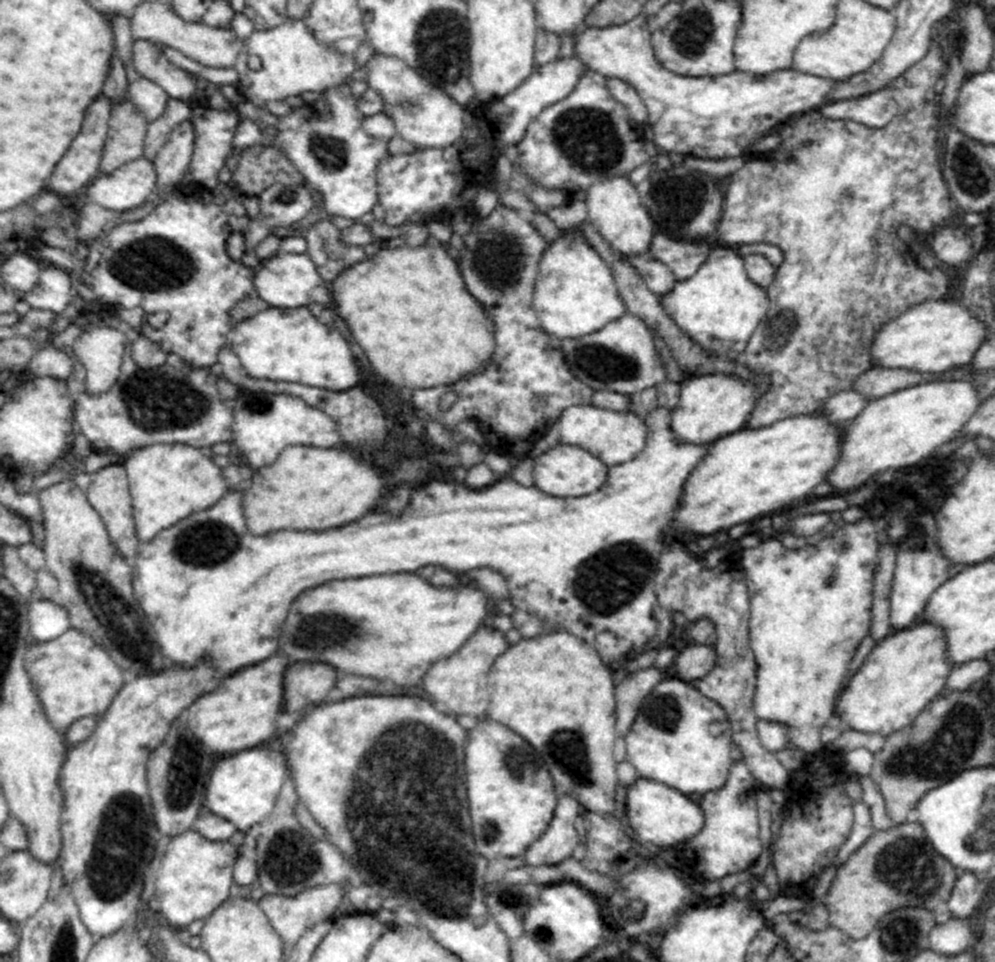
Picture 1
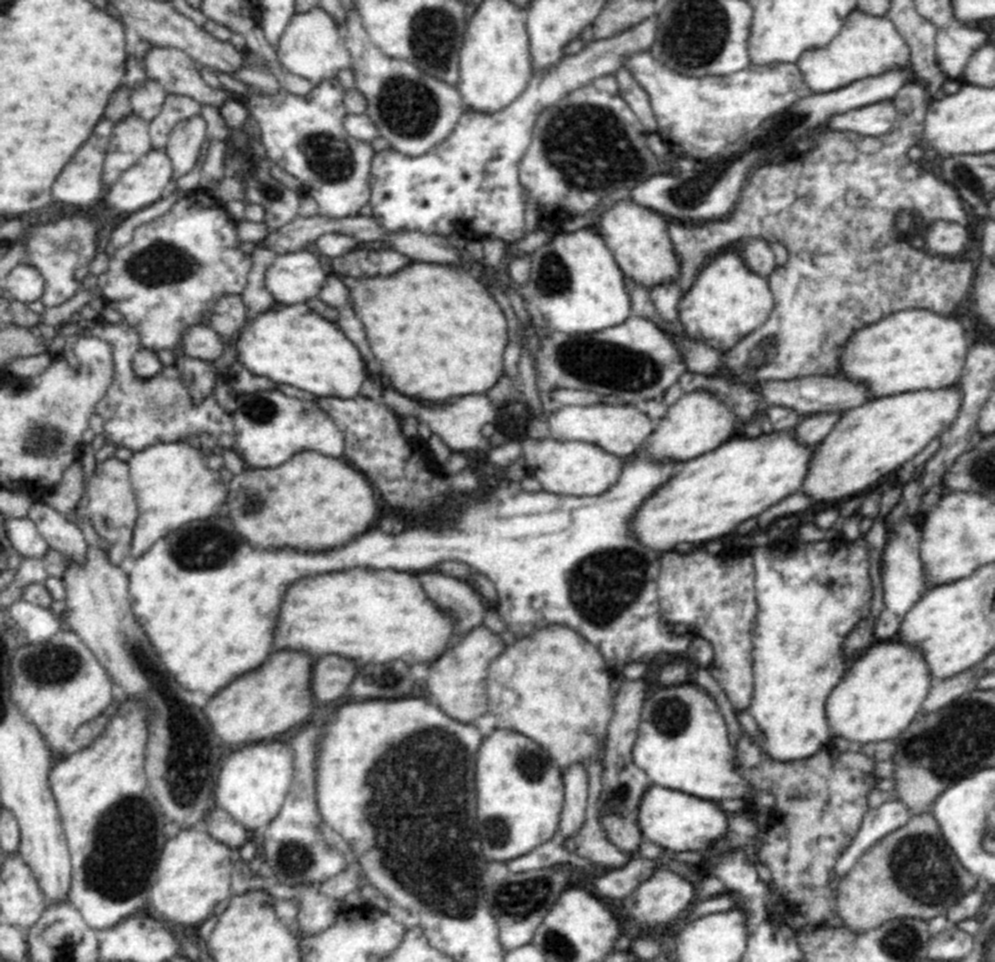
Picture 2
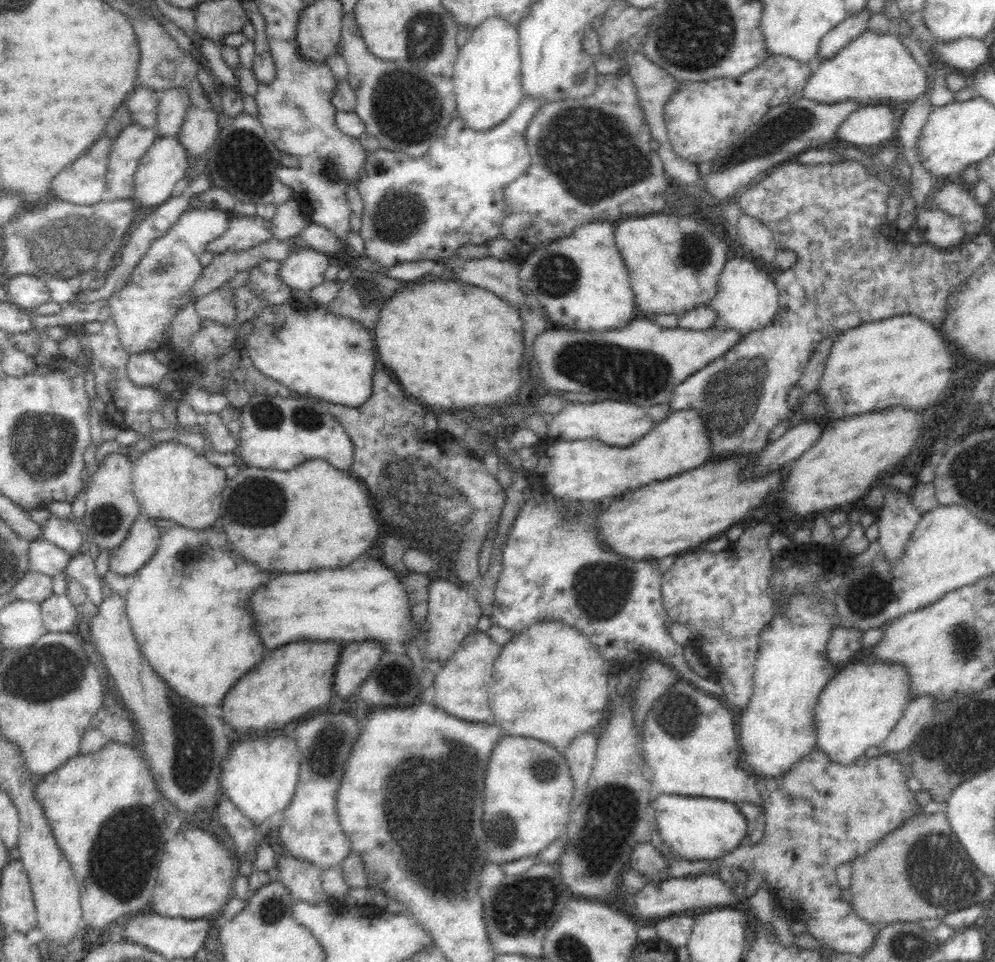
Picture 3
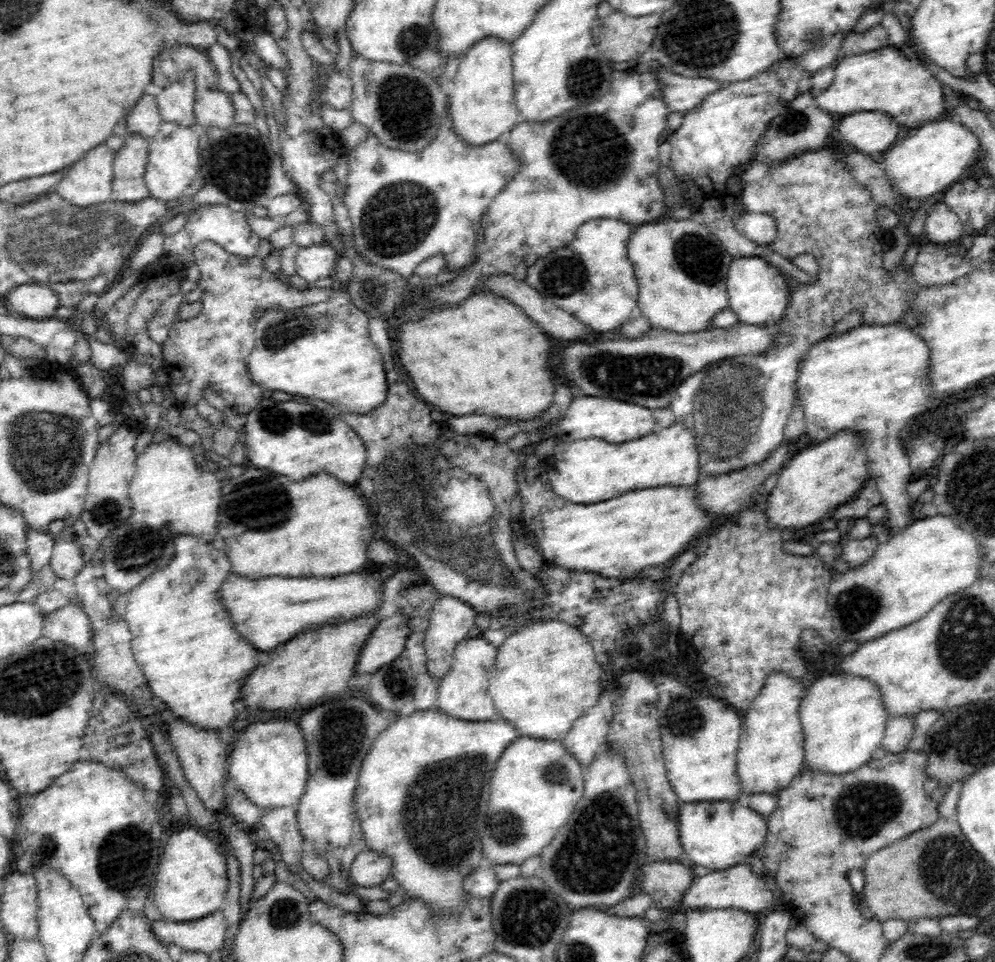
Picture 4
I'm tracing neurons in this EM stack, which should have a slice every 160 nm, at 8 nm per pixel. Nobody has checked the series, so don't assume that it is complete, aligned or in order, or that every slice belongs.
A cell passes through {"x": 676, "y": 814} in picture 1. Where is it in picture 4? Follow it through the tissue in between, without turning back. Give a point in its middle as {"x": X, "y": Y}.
{"x": 719, "y": 835}

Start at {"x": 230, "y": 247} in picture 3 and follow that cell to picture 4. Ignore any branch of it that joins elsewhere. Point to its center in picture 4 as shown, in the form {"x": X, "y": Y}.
{"x": 209, "y": 352}

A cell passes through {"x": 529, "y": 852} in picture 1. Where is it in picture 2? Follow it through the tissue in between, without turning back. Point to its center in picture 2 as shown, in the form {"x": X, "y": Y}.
{"x": 576, "y": 782}

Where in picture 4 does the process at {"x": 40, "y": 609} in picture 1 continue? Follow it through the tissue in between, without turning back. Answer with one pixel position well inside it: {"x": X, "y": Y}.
{"x": 15, "y": 626}

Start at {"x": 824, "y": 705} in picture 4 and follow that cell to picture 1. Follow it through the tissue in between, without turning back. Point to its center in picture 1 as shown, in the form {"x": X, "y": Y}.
{"x": 902, "y": 675}

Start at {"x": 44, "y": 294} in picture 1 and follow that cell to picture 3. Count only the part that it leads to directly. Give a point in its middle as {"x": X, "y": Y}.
{"x": 68, "y": 246}

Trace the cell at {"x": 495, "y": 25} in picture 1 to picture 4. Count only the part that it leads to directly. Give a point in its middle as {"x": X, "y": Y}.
{"x": 483, "y": 100}

